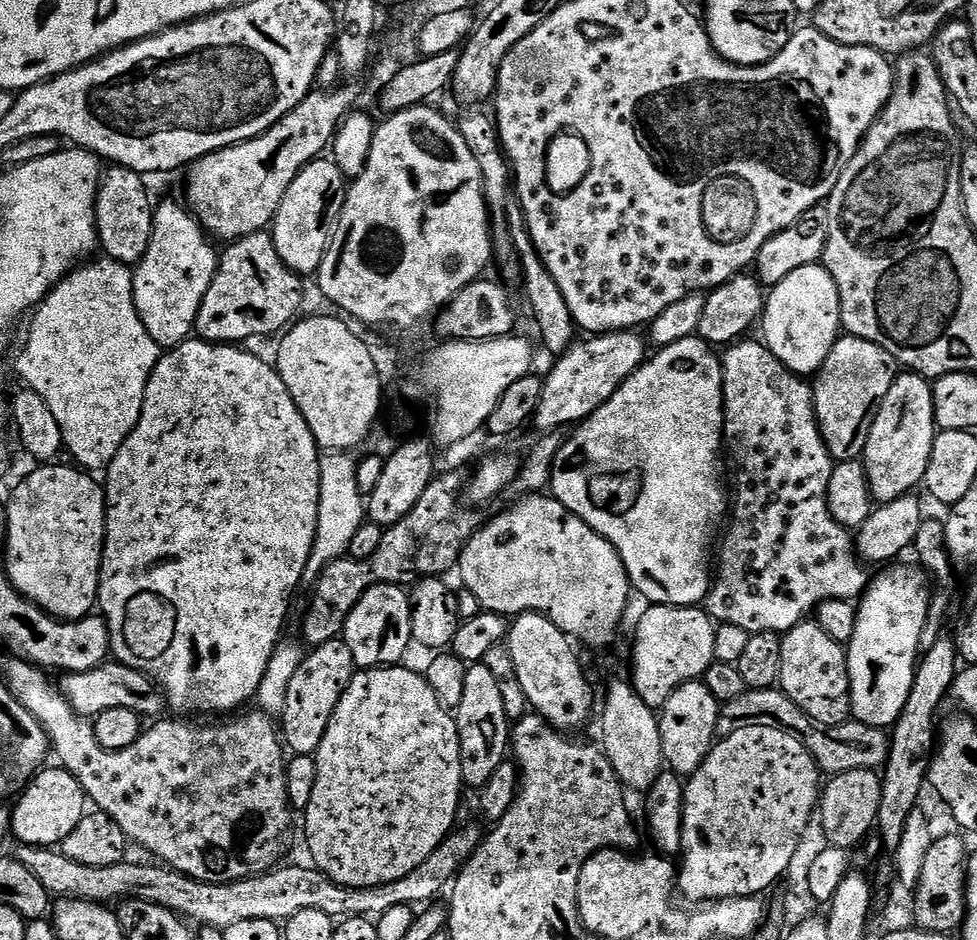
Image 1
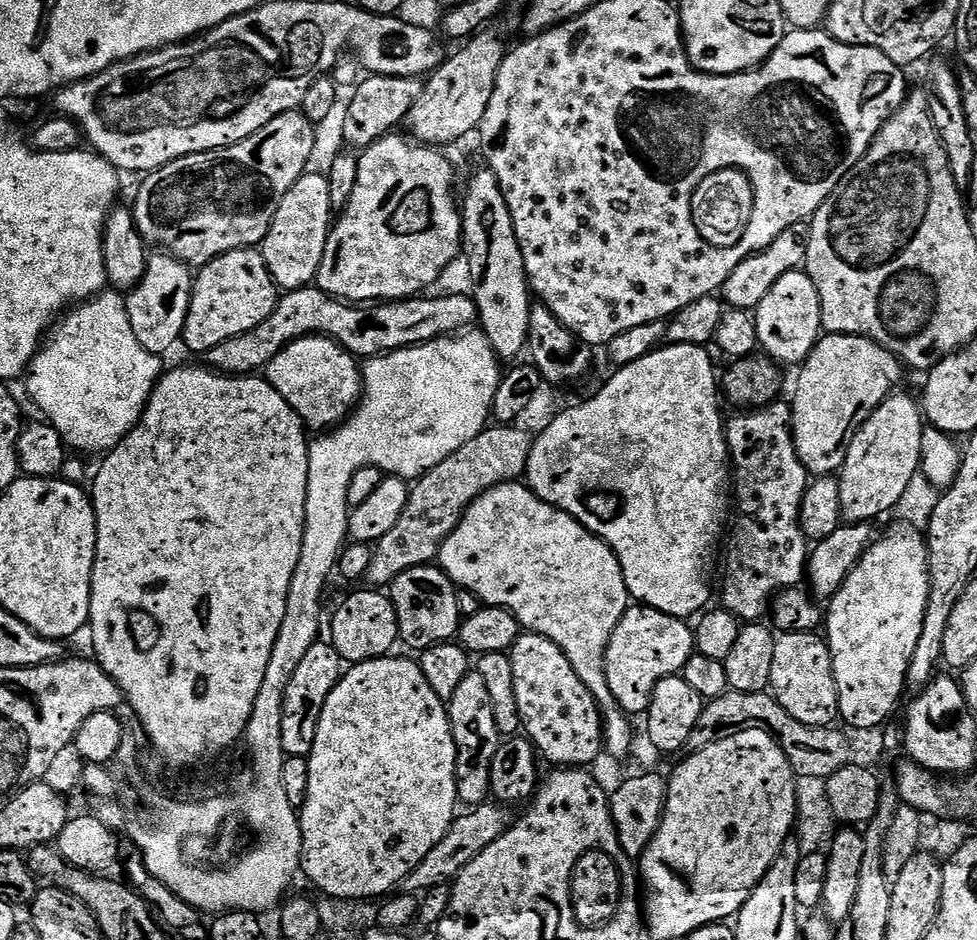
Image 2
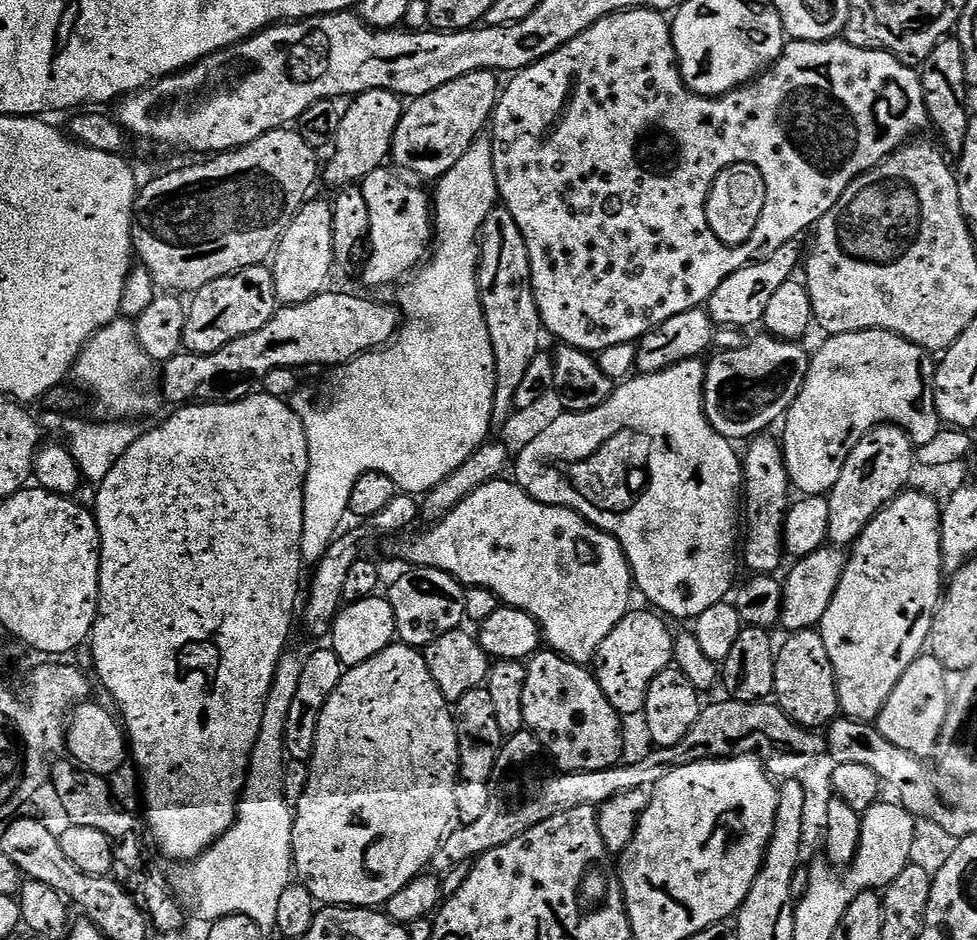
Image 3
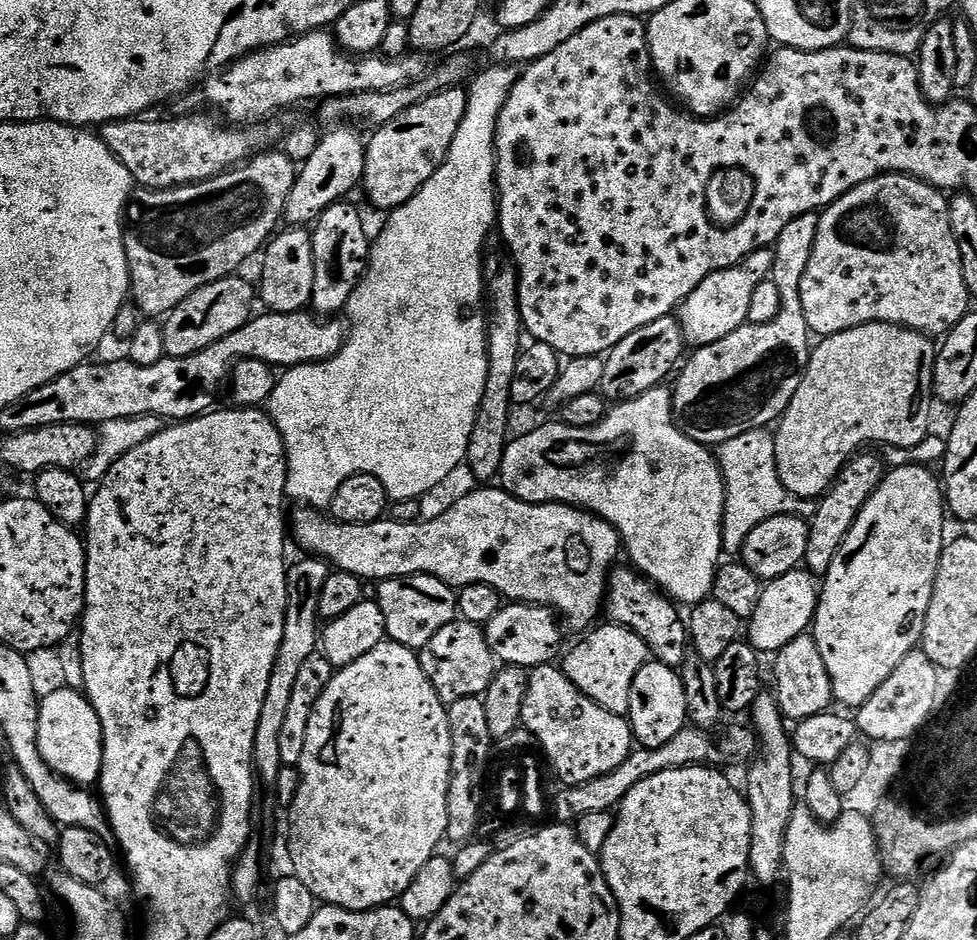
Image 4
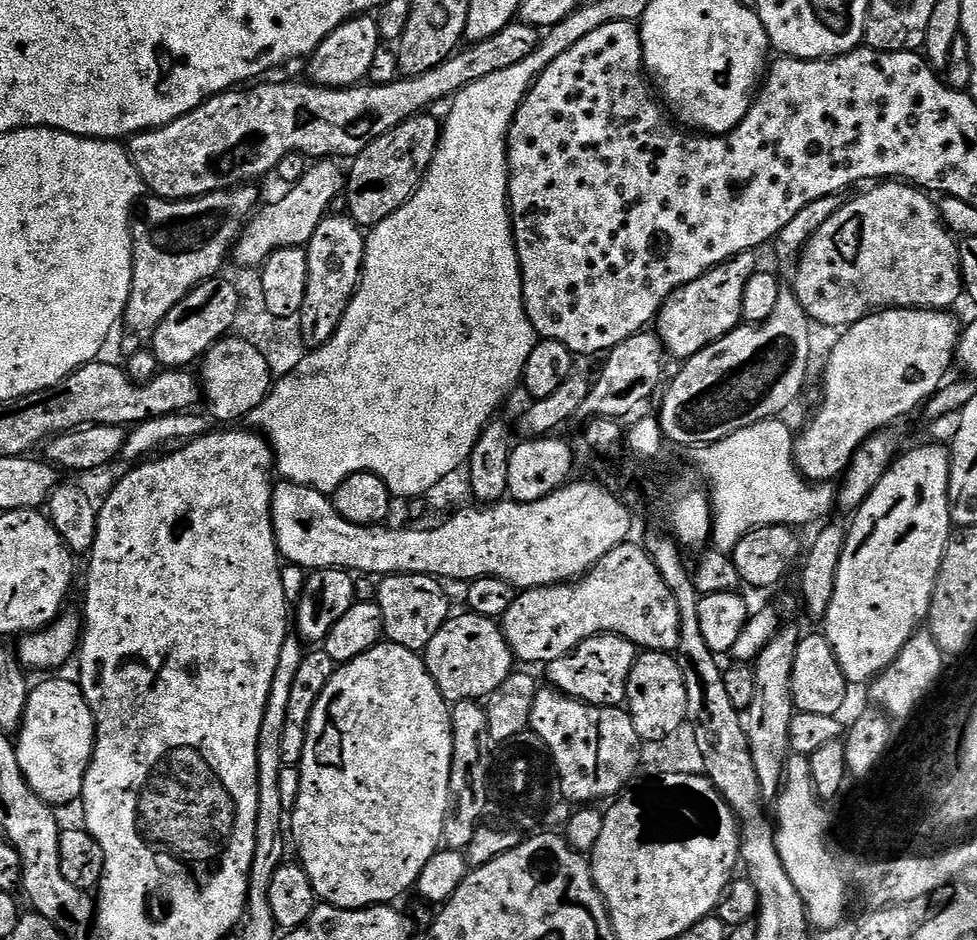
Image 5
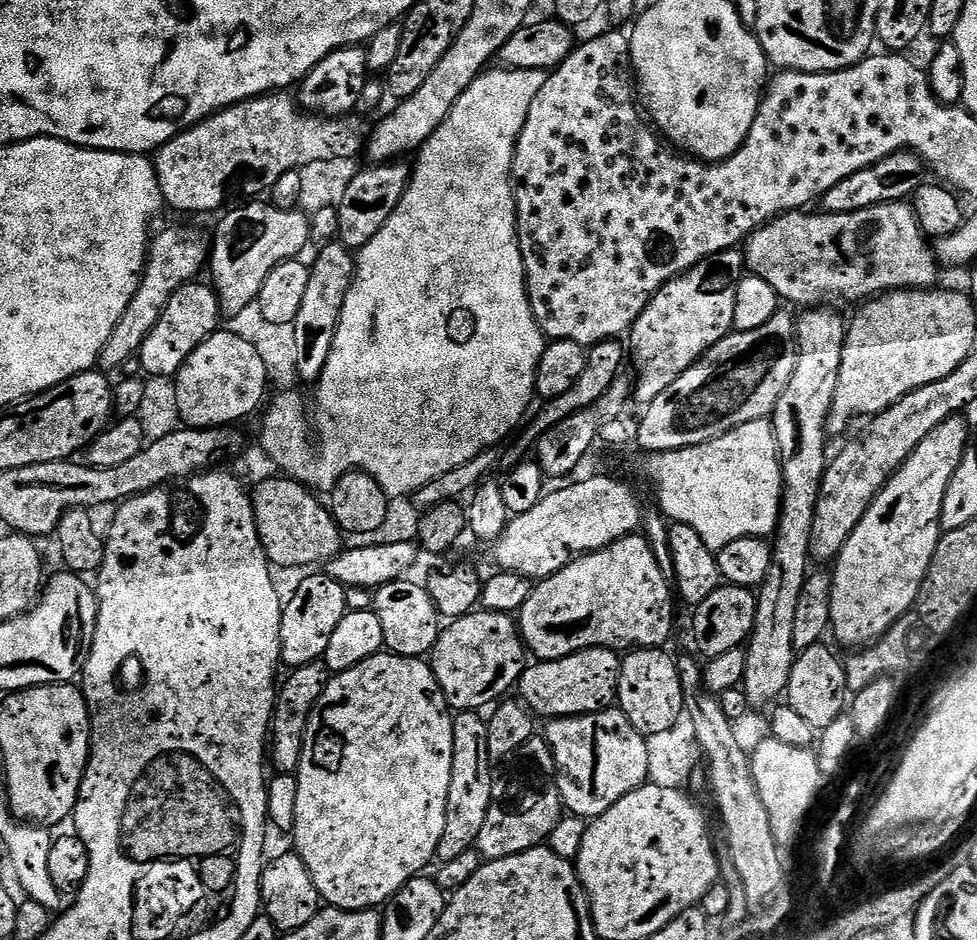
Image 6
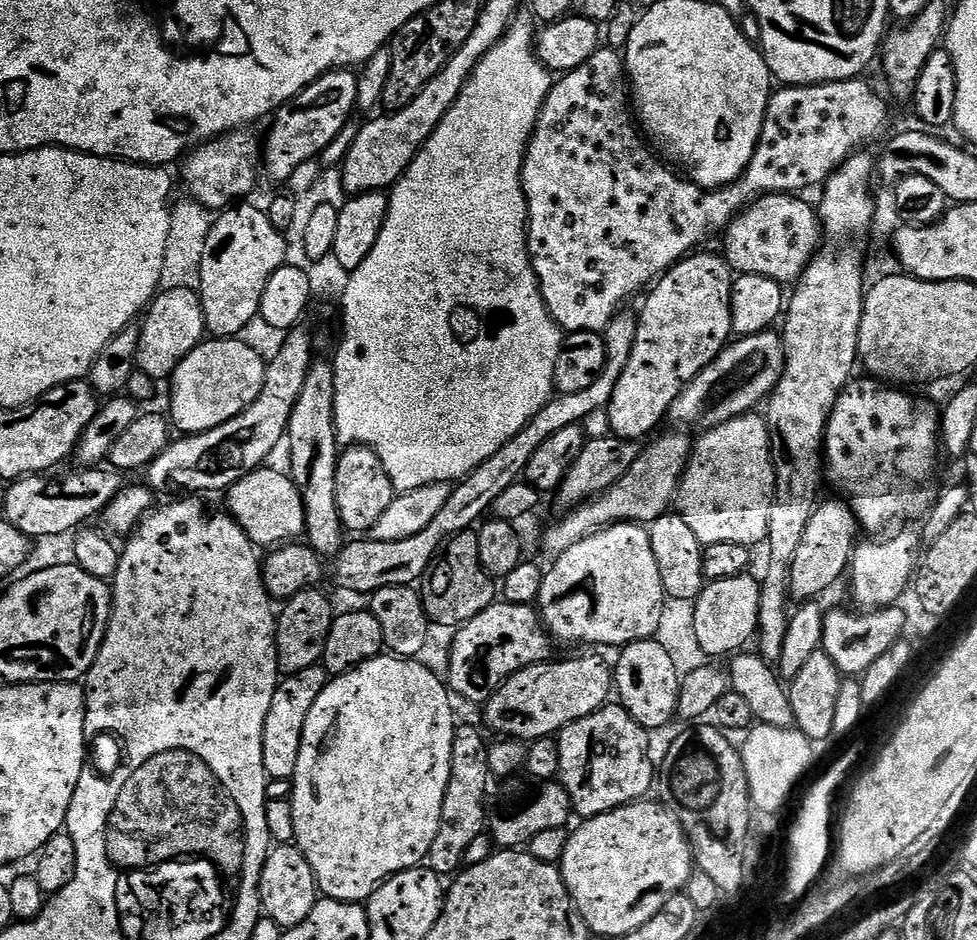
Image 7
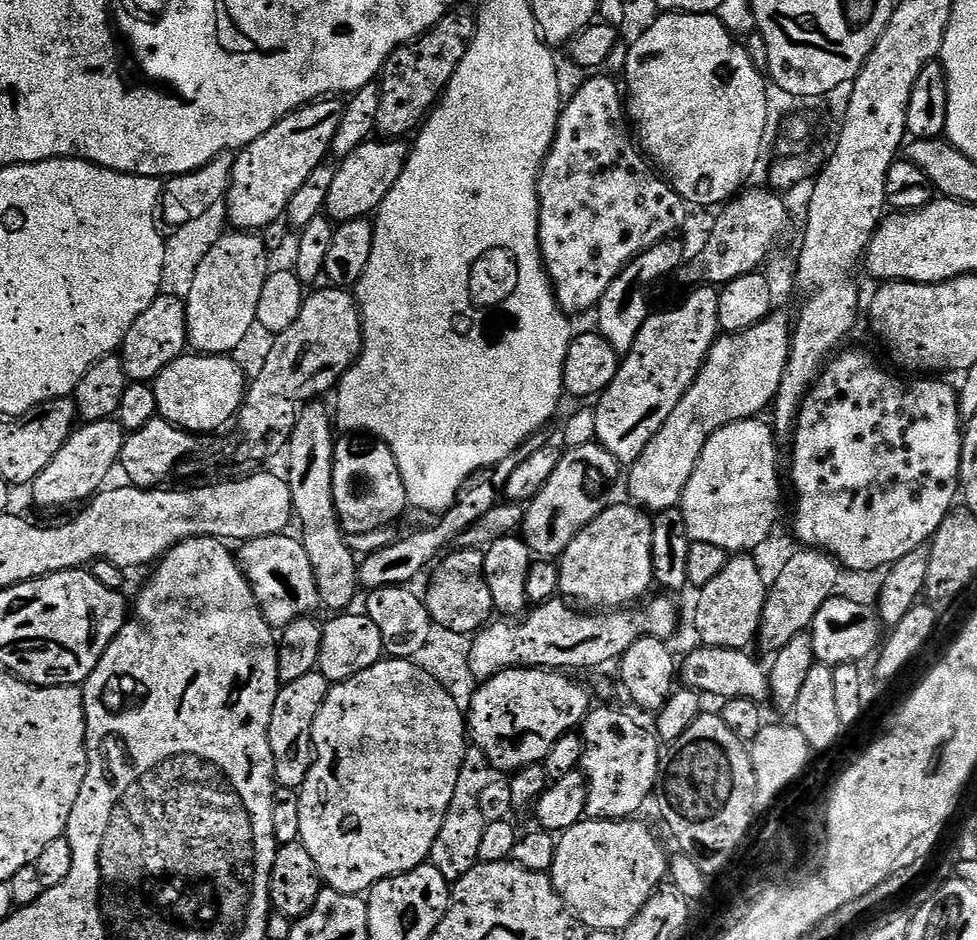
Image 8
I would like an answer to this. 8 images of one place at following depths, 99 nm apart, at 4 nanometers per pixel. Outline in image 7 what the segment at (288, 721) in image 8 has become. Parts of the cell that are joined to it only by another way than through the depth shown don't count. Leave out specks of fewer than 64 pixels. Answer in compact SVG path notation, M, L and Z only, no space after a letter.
M315 664L306 670L298 670L298 674L293 676L284 676L277 684L270 702L270 714L266 714L266 726L262 730L264 769L273 781L291 781L298 766L298 754L302 750L302 730L306 730L306 717L310 715L314 702L318 702L318 694L322 694L329 679L329 672L320 664Z

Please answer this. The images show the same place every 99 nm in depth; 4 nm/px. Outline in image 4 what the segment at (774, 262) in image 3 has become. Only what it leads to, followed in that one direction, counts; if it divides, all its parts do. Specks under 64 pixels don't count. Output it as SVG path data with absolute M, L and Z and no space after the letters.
M771 247L760 248L734 267L711 272L678 309L685 341L691 347L697 348L712 345L726 335L739 331L747 323L754 292L772 273L774 258L775 251Z

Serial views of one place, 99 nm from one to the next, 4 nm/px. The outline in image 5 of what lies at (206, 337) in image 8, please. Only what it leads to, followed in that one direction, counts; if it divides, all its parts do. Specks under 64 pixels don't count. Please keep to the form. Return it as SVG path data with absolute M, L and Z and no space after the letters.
M324 158L313 163L304 177L298 183L291 185L286 191L288 193L277 204L265 203L253 215L244 227L244 233L234 245L234 260L237 260L244 270L259 269L268 256L280 248L307 246L319 224L329 215L328 207L335 202L336 195L339 192L341 195L345 191L345 169L340 169L336 164L339 163L332 158Z

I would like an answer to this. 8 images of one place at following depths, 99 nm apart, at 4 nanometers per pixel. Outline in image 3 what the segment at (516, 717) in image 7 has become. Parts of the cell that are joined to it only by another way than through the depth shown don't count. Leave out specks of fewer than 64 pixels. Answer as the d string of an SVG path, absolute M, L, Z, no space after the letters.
M629 611L628 615L622 618L622 622L618 622L614 630L610 630L610 634L596 651L595 678L600 683L602 694L606 694L610 706L614 706L614 710L624 718L634 715L635 712L636 715L643 713L644 695L648 692L650 682L674 660L673 633L670 634L667 626L663 624L665 621L655 611L647 611Z

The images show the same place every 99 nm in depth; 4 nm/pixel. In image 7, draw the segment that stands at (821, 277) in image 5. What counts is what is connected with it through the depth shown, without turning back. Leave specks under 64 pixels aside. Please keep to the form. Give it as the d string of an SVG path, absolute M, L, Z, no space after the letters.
M786 192L761 196L732 219L722 236L722 252L733 273L768 276L781 286L795 285L822 244L817 209L800 199L804 198Z

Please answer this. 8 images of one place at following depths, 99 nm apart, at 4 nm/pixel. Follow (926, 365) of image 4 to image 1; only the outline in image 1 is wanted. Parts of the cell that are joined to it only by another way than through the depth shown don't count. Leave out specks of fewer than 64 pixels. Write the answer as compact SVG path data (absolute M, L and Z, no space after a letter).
M847 334L837 339L811 385L816 423L820 425L820 436L833 461L859 461L863 457L876 409L886 398L886 390L890 390L897 375L896 359L886 354L882 346Z

